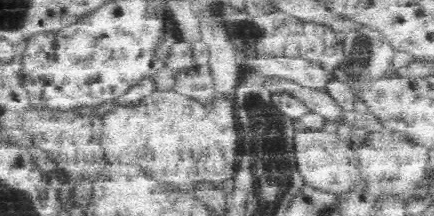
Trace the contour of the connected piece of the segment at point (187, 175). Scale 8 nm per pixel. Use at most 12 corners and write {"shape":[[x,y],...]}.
{"shape":[[153,91],[102,111],[107,163],[185,191],[232,179],[234,101]]}

